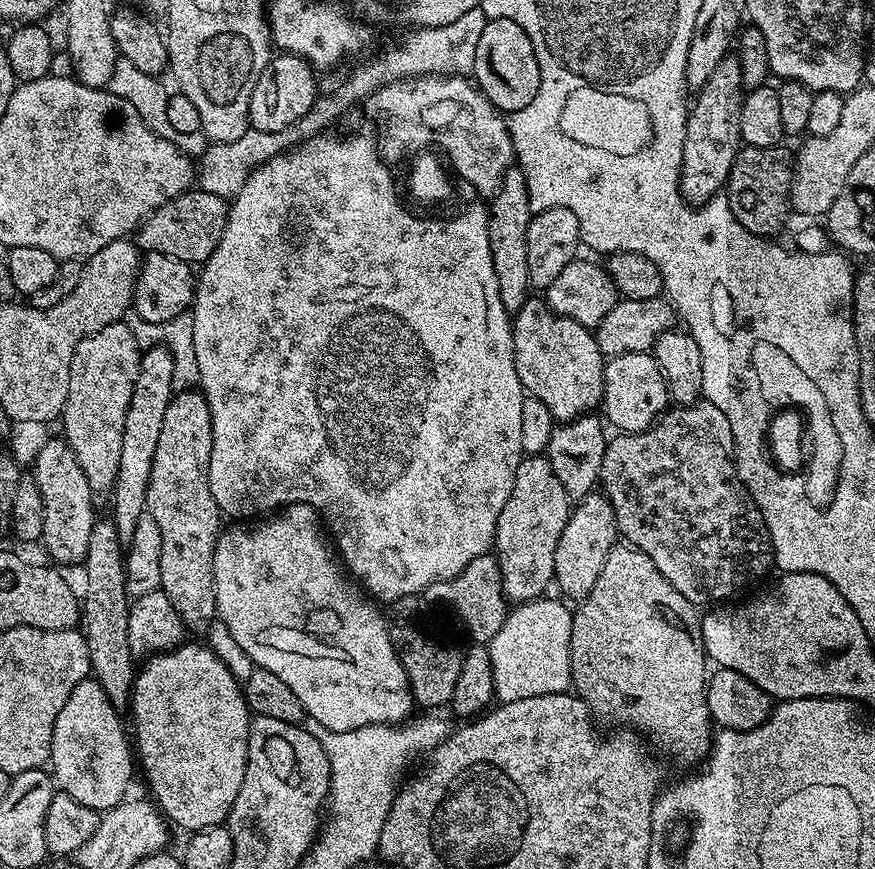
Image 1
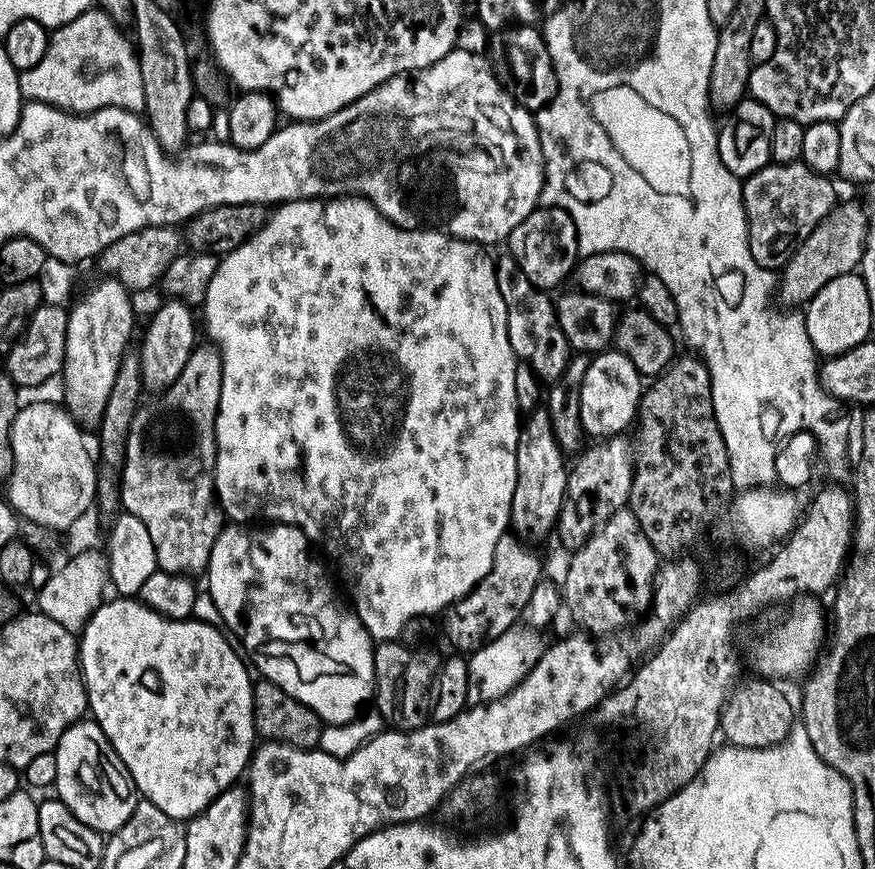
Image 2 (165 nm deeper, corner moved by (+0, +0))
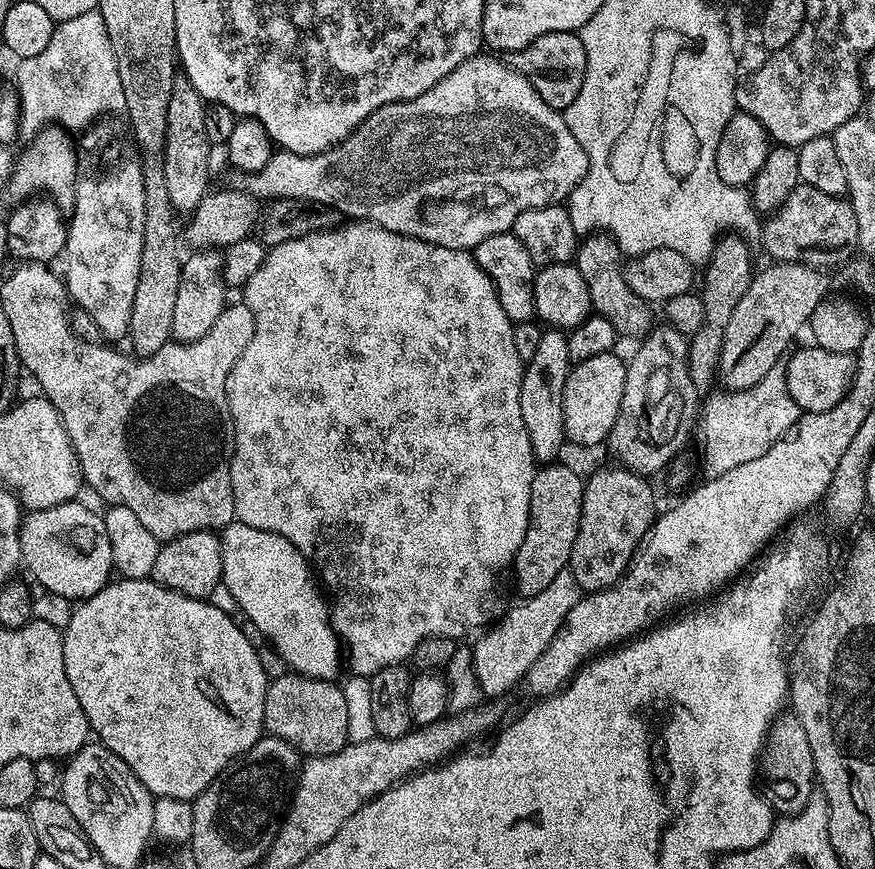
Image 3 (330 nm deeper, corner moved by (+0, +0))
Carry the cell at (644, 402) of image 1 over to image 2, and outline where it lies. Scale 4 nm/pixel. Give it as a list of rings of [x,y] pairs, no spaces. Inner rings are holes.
[[[615,350],[595,353],[588,361],[580,387],[580,417],[587,435],[607,438],[627,433],[637,423],[640,398],[645,391],[645,381],[626,354]]]

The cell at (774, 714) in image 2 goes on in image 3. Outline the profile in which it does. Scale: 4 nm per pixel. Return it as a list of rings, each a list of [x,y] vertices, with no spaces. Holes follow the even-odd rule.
[[[784,714],[772,725],[768,739],[764,745],[762,759],[758,765],[762,780],[776,797],[770,803],[781,817],[796,816],[808,805],[818,788],[814,754],[810,750],[810,738],[806,738],[806,730],[802,730],[802,722],[794,714]]]

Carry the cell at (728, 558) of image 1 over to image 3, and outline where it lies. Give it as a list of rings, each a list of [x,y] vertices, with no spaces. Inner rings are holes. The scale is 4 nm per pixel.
[[[739,234],[721,235],[716,241],[712,257],[703,269],[704,290],[699,295],[702,306],[705,307],[705,317],[702,318],[702,326],[699,326],[688,341],[688,369],[697,393],[707,393],[713,387],[712,380],[714,384],[717,379],[726,322],[730,322],[734,306],[738,306],[738,301],[742,299],[742,294],[746,294],[752,281],[754,267],[752,268],[752,252],[748,248],[751,248],[749,241]]]

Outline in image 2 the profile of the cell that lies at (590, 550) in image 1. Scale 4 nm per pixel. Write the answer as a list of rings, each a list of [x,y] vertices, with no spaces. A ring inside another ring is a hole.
[[[621,434],[609,436],[593,444],[596,444],[593,448],[583,449],[576,458],[576,465],[571,465],[564,505],[554,529],[555,535],[560,535],[561,546],[568,548],[567,550],[581,548],[601,524],[605,524],[628,503],[634,467],[633,441],[627,435]]]

